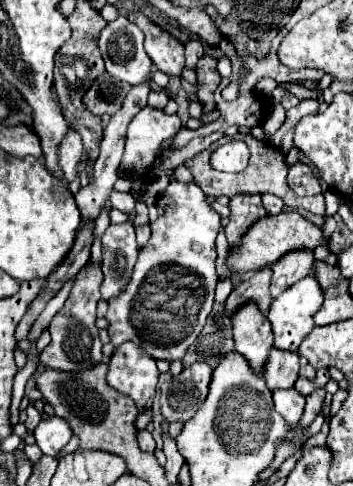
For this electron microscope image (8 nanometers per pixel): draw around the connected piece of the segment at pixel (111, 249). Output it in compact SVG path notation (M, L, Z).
M132 222L110 224L102 236L102 298L108 300L124 290L136 264L138 248Z

